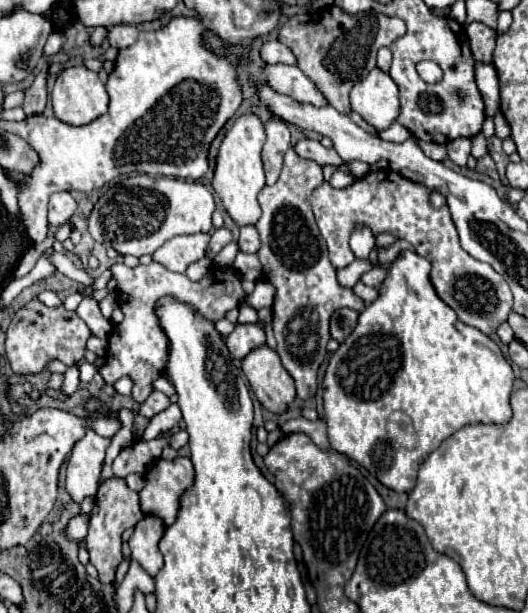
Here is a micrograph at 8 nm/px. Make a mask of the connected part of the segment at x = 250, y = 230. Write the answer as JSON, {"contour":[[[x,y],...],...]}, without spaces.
{"contour":[[[253,224],[243,226],[241,236],[239,236],[239,250],[255,254],[257,248],[261,248],[261,238],[257,236],[257,228]]]}

